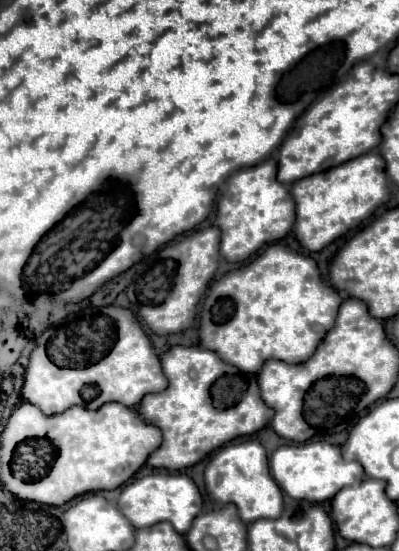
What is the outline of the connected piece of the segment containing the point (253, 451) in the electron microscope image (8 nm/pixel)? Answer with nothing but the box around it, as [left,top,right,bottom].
[204,440,282,524]

